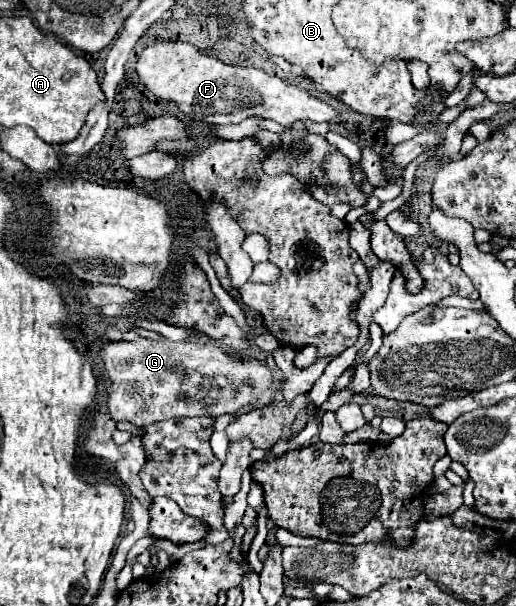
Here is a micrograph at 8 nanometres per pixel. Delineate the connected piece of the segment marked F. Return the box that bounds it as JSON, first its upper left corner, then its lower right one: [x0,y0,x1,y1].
[135,42,339,126]

